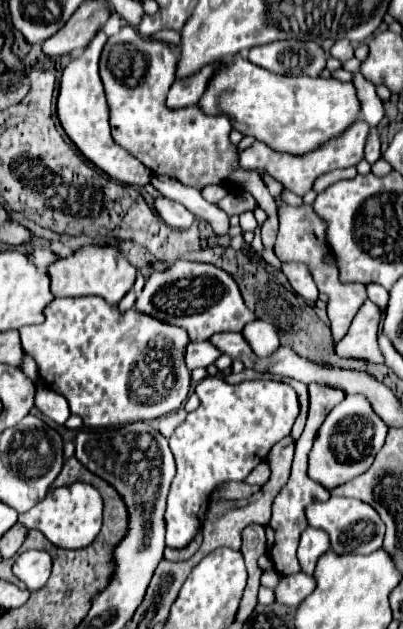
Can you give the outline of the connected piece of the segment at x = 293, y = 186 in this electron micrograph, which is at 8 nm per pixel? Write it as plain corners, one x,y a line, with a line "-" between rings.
357,120
345,130
345,134
339,134
337,138
323,142
321,146
317,146
315,150
311,150
307,154
285,154
285,152
277,152
277,150
269,148
263,142
253,142
247,150
241,152
239,164
241,164
241,168
259,170
263,174
269,174
271,178
281,182
283,188
287,188
289,192
303,196
305,192
311,190
311,184
317,176
331,172
331,170
337,170
337,168
355,166
363,158
363,144
365,144
367,132
369,132
369,124
363,122
363,120

